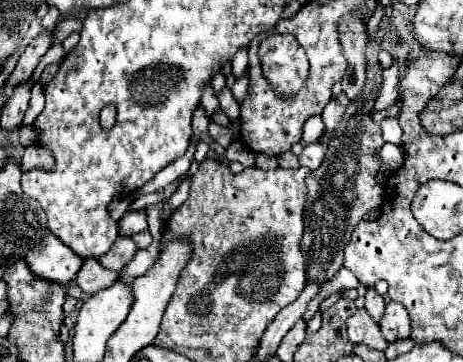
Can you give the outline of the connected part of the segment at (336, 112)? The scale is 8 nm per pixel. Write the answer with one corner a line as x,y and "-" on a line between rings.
342,92
338,98
334,96
334,98
326,104
326,108
324,108
324,112
322,112
322,120
324,120
326,130
332,130
332,128
338,126
338,122
340,122
340,118
342,118
344,110
346,110
346,94

